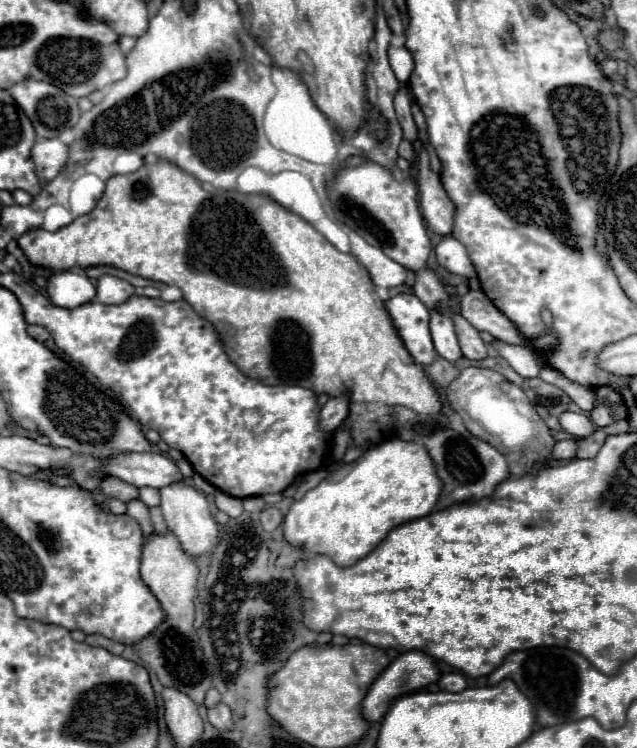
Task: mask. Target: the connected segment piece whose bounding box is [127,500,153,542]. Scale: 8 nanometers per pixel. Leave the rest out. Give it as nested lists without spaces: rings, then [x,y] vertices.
[[[131,500],[131,502],[127,502],[127,514],[139,522],[139,526],[143,530],[143,538],[147,542],[153,536],[153,524],[149,520],[149,508],[141,500]]]

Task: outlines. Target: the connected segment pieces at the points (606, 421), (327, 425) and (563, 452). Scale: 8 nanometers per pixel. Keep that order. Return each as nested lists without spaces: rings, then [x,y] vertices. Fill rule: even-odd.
[[[597,406],[595,410],[595,426],[609,426],[613,424],[613,414],[609,414],[609,410],[605,410],[605,406]]]
[[[345,396],[329,398],[327,404],[321,408],[319,426],[323,432],[333,432],[335,428],[339,428],[339,424],[345,420],[345,416],[347,416],[347,398]]]
[[[561,440],[555,444],[551,458],[553,460],[571,460],[577,454],[577,442],[575,440]]]

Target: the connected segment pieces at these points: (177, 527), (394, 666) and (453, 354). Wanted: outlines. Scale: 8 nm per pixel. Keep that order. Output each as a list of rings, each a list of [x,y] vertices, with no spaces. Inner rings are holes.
[[[177,482],[173,486],[165,486],[161,488],[161,510],[163,510],[163,518],[169,526],[169,530],[177,536],[181,548],[195,558],[211,558],[217,542],[219,542],[219,526],[215,522],[215,518],[209,512],[209,502],[207,496],[191,486],[187,486],[185,482]]]
[[[419,650],[405,652],[405,654],[397,656],[397,658],[381,672],[381,676],[371,684],[367,696],[365,696],[363,702],[361,702],[361,714],[363,714],[363,718],[365,718],[367,722],[371,722],[371,724],[373,724],[373,722],[381,722],[381,718],[385,716],[389,704],[391,704],[395,698],[399,698],[399,696],[403,696],[403,694],[407,694],[407,692],[415,692],[415,690],[419,690],[419,688],[425,688],[425,686],[429,686],[429,684],[435,682],[435,680],[439,680],[439,670],[435,668],[433,658],[429,658],[427,654],[423,654],[423,652],[419,652]]]
[[[431,310],[431,336],[433,336],[433,344],[435,344],[435,350],[441,358],[445,360],[459,360],[461,358],[461,348],[457,344],[457,334],[455,334],[455,328],[453,328],[453,320],[439,312],[439,310]]]

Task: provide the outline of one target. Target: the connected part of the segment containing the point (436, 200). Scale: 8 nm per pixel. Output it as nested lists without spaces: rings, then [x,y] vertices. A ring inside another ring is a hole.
[[[425,150],[419,154],[419,192],[423,218],[429,228],[441,236],[451,236],[455,206],[445,194],[439,174],[429,168],[429,156]]]

